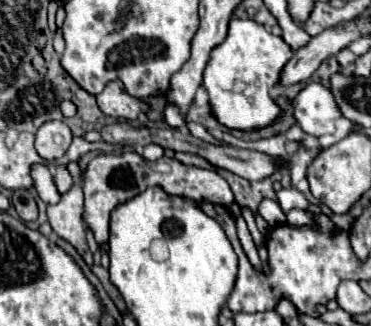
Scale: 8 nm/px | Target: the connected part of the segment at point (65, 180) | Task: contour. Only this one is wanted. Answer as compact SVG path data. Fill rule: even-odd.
M56 165L56 167L52 169L52 173L54 173L54 181L56 181L58 191L60 191L60 193L66 193L66 191L72 187L72 177L70 177L66 165Z

